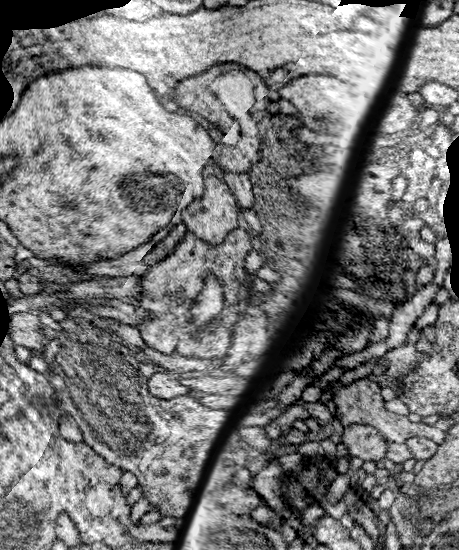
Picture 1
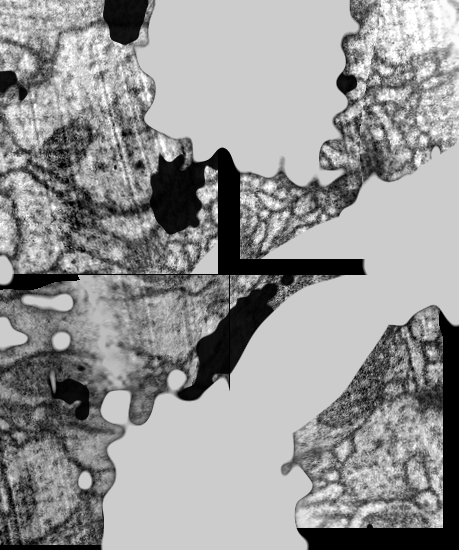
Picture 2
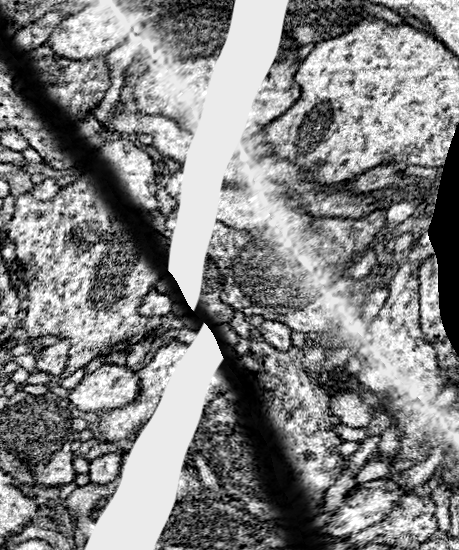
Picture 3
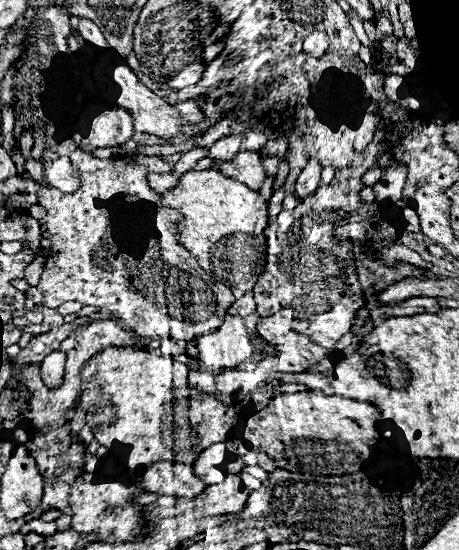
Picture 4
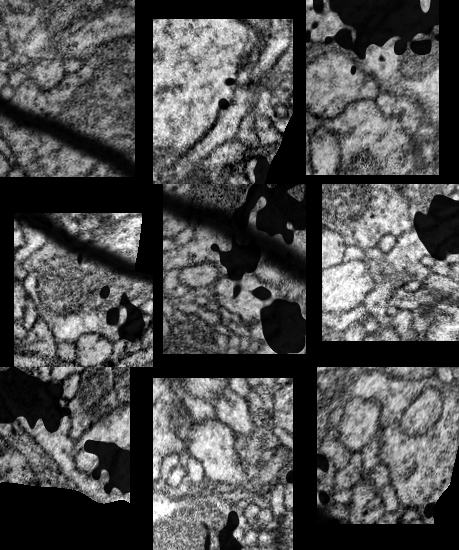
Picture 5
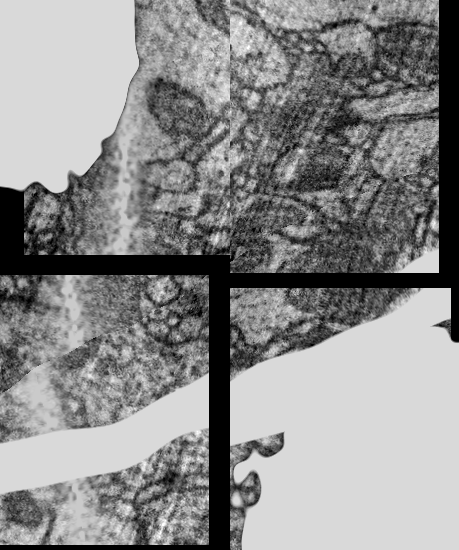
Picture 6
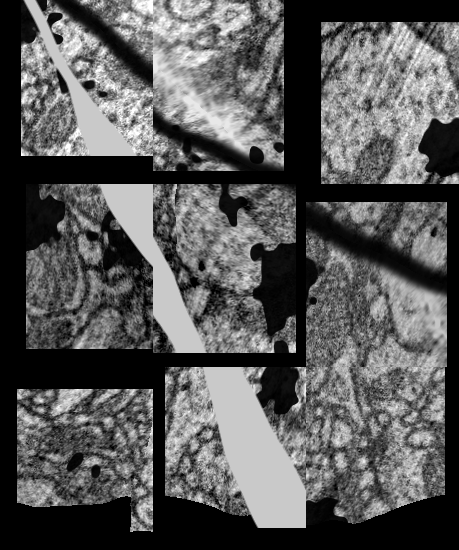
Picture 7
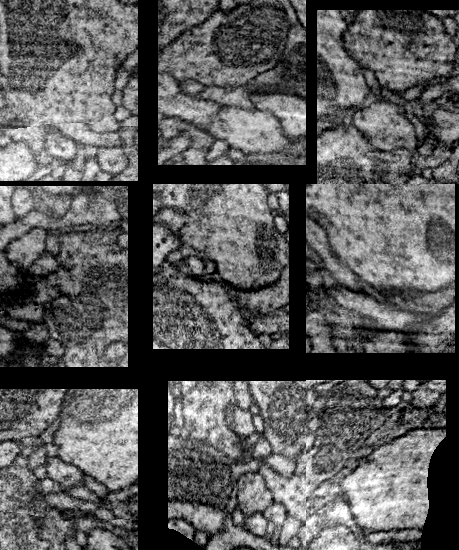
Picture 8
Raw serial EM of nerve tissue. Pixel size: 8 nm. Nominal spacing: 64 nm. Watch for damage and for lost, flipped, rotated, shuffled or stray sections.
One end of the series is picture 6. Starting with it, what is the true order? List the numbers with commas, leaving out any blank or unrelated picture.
6, 1, 2, 7, 5, 8, 4, 3

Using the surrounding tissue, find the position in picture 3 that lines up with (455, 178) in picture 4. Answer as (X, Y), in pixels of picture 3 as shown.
(431, 337)

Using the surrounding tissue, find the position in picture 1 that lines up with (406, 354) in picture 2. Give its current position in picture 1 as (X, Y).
(63, 365)

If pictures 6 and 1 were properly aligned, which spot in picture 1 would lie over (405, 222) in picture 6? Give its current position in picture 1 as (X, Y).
(415, 291)

